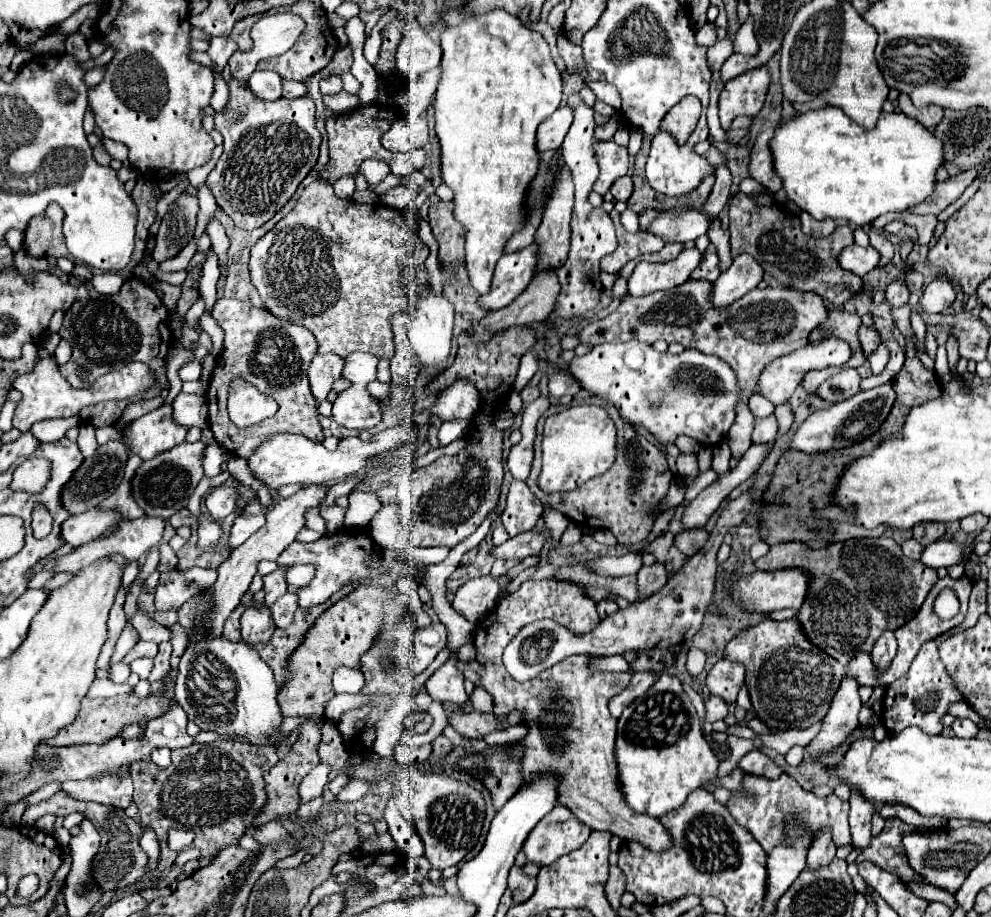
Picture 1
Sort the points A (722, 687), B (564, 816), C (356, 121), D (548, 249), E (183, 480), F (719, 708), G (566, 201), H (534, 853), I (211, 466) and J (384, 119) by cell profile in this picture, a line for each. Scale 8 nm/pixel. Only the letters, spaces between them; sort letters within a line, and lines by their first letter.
A
B H
C J
D G
E
F
I

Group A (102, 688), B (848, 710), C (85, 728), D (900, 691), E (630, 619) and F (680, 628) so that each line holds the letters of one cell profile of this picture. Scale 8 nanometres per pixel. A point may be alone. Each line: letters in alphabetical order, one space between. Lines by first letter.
A
B
C
D
E F

